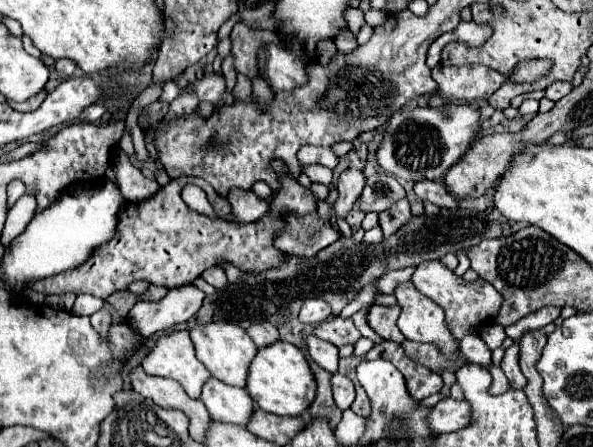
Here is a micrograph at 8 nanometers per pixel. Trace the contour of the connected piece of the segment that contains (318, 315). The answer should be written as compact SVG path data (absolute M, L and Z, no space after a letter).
M310 298L304 302L300 310L300 322L302 324L320 324L330 316L330 306L318 298Z

